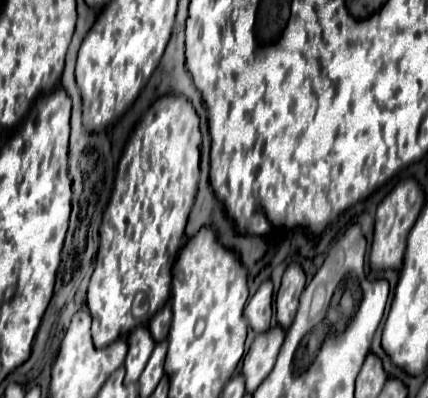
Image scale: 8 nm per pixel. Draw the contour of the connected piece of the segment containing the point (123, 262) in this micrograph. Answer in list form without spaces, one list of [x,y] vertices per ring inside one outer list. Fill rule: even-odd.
[[[171,94],[171,98],[159,98],[133,130],[117,166],[111,200],[103,212],[103,222],[99,228],[99,252],[87,290],[86,305],[93,318],[91,332],[95,348],[103,348],[117,338],[125,338],[137,326],[137,320],[131,314],[131,302],[136,294],[142,292],[146,295],[151,314],[155,314],[169,298],[171,266],[181,248],[187,216],[199,182],[199,146],[199,116],[187,98],[175,94]]]

